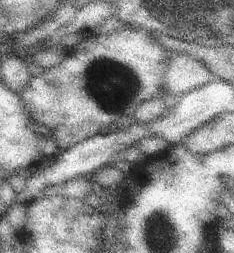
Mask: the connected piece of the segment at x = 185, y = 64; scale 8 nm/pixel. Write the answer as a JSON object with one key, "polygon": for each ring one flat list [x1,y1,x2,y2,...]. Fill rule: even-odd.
{"polygon":[[185,53,171,55,169,67,167,67,167,73,163,79,161,95,173,95,173,97,181,99,183,95,207,85,211,79,215,79,215,77,203,61,189,57]]}

